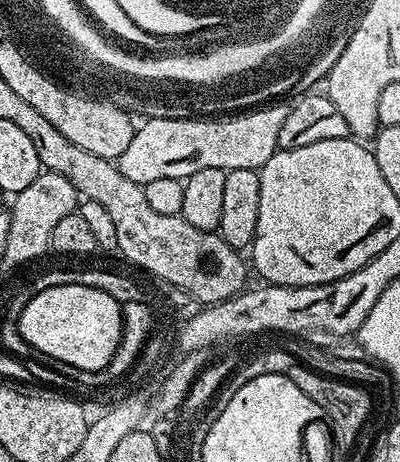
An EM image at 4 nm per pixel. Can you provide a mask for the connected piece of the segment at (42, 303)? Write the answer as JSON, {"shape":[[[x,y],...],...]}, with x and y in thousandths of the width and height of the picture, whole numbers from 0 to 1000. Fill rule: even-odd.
{"shape":[[[155,613],[150,619],[128,623],[98,623],[68,647],[68,662],[45,690],[48,723],[73,740],[85,762],[108,762],[150,784],[178,786],[200,801],[220,805],[248,805],[265,797],[270,784],[290,766],[290,749],[300,749],[305,729],[305,671],[308,660],[298,658],[280,636],[260,636],[260,628],[240,628],[230,619],[208,615]]]}

